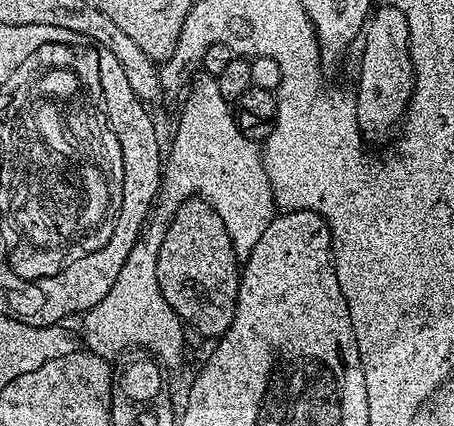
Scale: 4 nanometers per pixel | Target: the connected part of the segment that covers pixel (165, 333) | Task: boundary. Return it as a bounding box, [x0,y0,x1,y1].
[83,73,278,365]

